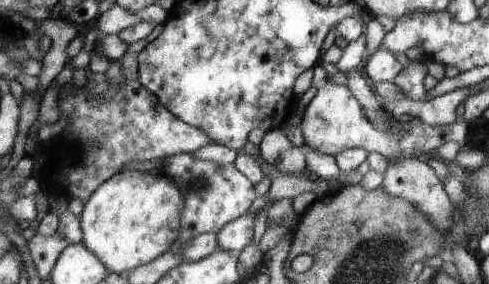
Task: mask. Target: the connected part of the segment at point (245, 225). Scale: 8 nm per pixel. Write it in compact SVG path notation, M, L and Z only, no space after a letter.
M246 212L225 225L217 234L218 246L226 251L241 253L254 238L255 215Z

